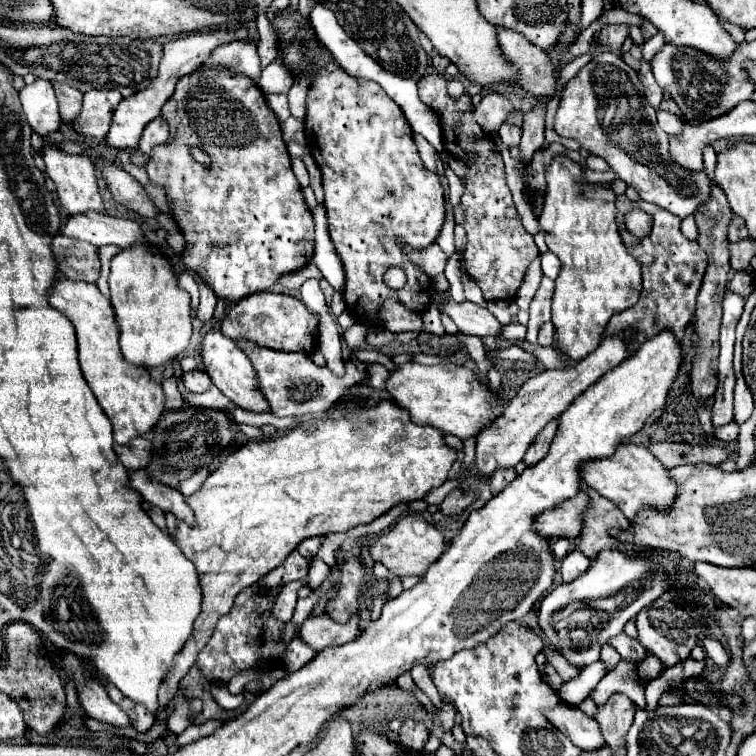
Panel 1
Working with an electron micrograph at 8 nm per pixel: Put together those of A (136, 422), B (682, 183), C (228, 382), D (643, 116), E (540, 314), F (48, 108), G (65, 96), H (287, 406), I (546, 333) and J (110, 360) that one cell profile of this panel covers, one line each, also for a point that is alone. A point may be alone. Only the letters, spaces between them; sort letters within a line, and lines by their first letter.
A J
B D
C
E
F
G
H
I

